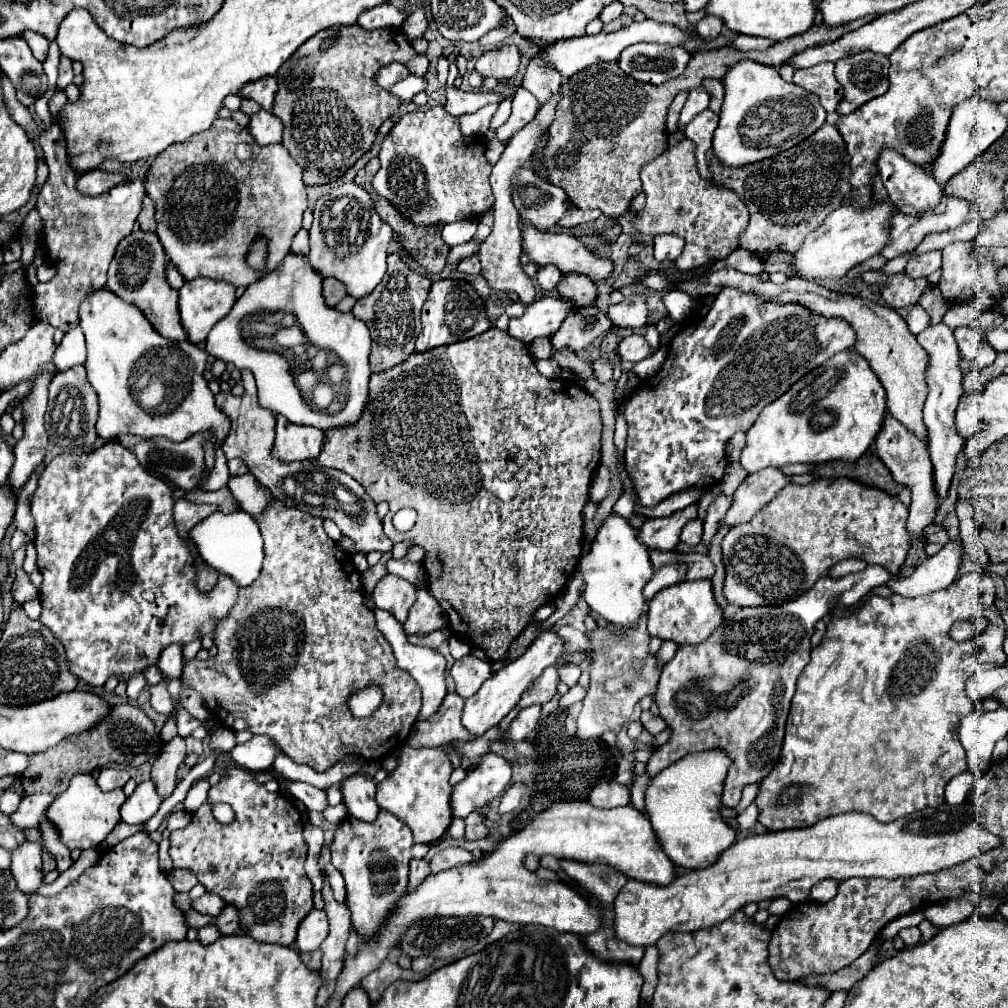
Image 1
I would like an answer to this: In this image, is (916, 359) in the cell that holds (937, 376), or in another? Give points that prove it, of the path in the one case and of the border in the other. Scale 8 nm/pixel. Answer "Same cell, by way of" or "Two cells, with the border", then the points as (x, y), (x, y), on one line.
Two cells, with the border (917, 336), (918, 343), (930, 356), (927, 372), (929, 395), (923, 410), (923, 420), (928, 428), (928, 445)

